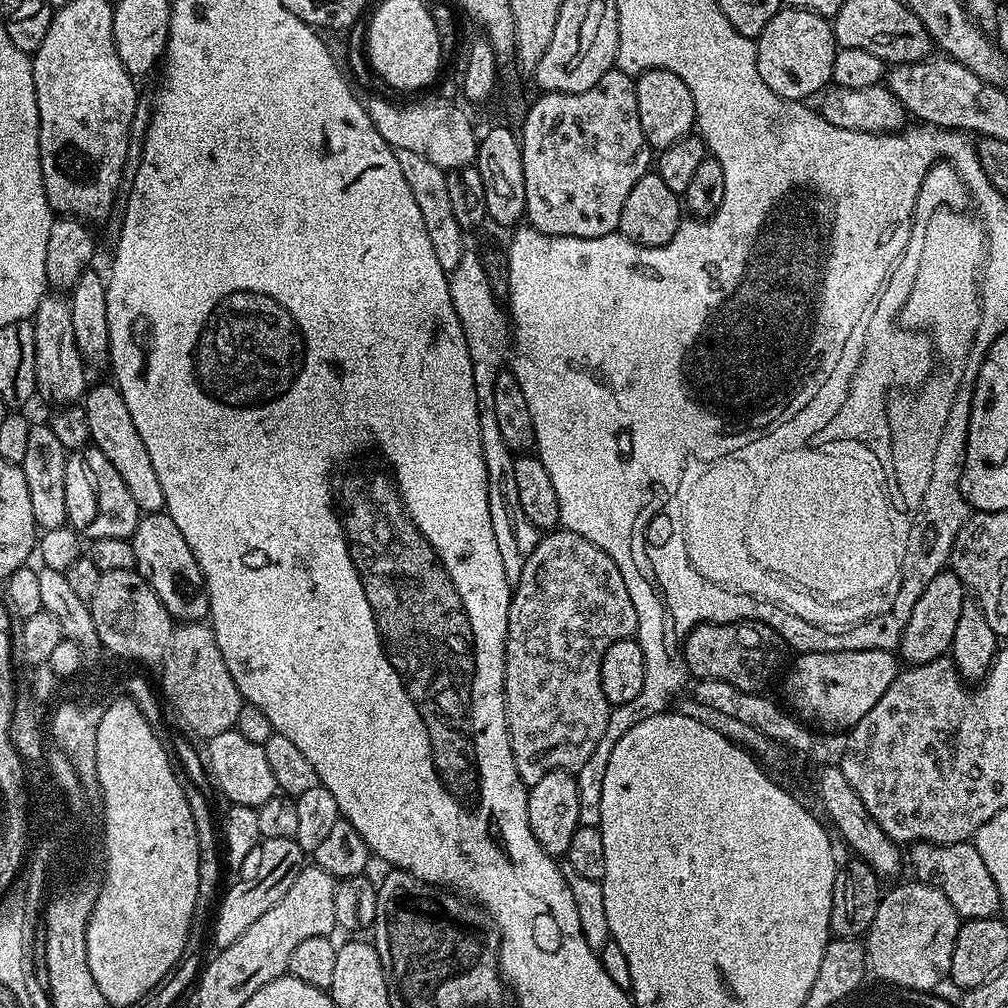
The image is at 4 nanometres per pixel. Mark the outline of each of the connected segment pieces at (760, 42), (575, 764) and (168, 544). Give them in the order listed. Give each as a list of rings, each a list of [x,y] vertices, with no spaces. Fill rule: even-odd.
[[[781,7],[774,18],[766,22],[755,42],[758,74],[762,74],[762,82],[766,82],[776,96],[804,102],[809,99],[807,96],[815,97],[829,87],[838,45],[831,23],[825,17],[810,10]]]
[[[567,530],[541,535],[522,574],[514,582],[508,607],[508,633],[504,647],[504,701],[514,766],[531,786],[554,770],[575,770],[594,754],[594,746],[606,734],[607,715],[600,716],[600,663],[614,642],[635,637],[638,614],[630,602],[630,590],[610,558],[594,542]]]
[[[165,511],[141,515],[130,539],[134,546],[135,570],[153,588],[158,596],[158,601],[162,602],[173,620],[176,622],[203,621],[208,616],[206,582],[202,578],[202,570],[198,570],[198,562],[194,558],[194,554],[190,554],[190,546],[186,546],[186,538],[182,538],[182,530],[178,530],[178,526],[174,526],[174,518],[170,518]]]

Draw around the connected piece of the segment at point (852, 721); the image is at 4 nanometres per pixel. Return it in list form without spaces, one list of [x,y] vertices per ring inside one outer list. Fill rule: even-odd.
[[[881,648],[801,652],[795,659],[784,680],[784,692],[788,695],[787,707],[801,721],[807,722],[813,729],[821,728],[824,732],[843,733],[866,718],[874,702],[878,702],[878,698],[890,690],[890,682],[894,682],[898,671],[897,653]]]

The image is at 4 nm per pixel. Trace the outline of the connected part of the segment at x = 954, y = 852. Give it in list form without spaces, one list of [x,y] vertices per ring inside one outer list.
[[[916,842],[911,845],[912,868],[916,871],[915,879],[922,884],[932,884],[954,906],[954,910],[964,920],[986,920],[1000,912],[1000,895],[998,886],[994,886],[994,878],[990,878],[990,870],[986,870],[986,862],[982,862],[982,854],[978,854],[975,843],[932,844]]]

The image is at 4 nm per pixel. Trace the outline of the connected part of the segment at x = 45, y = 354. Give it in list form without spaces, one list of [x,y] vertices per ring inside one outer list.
[[[60,294],[44,295],[31,321],[34,330],[34,374],[39,399],[49,400],[52,406],[77,403],[89,387],[90,379],[84,373],[86,360],[80,355],[78,342],[74,338],[69,301]]]

